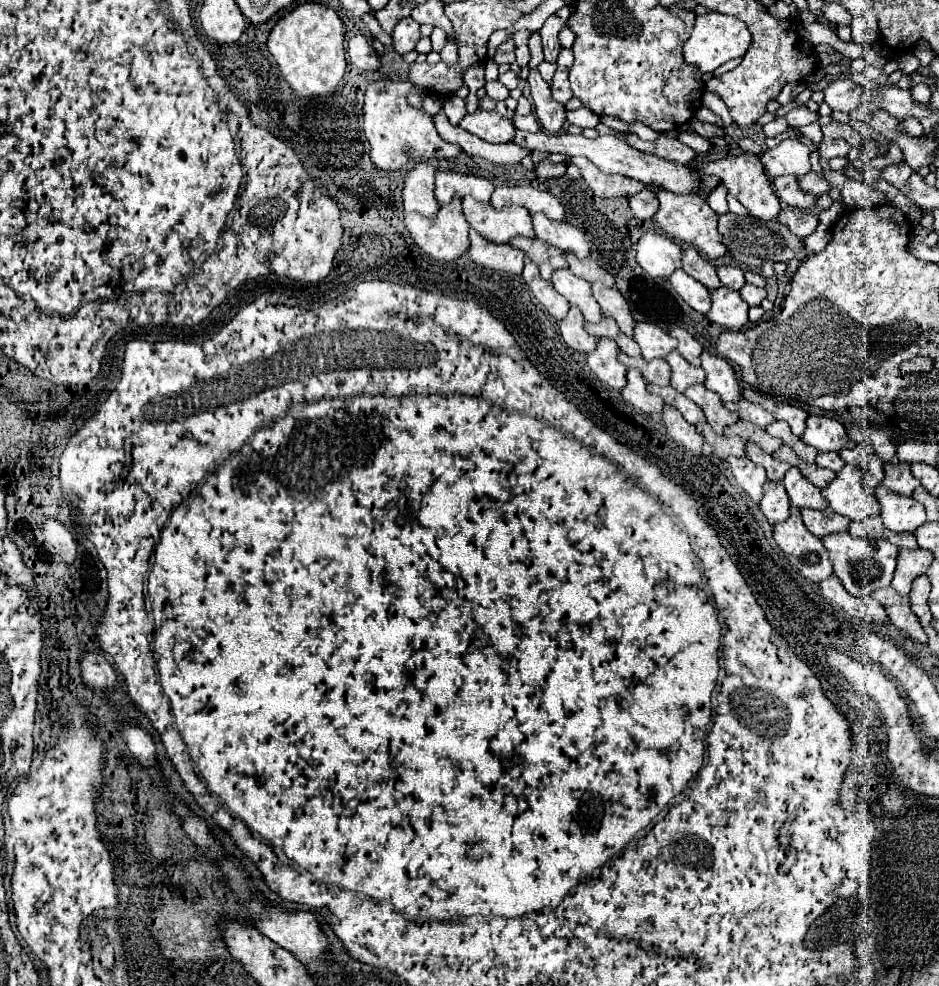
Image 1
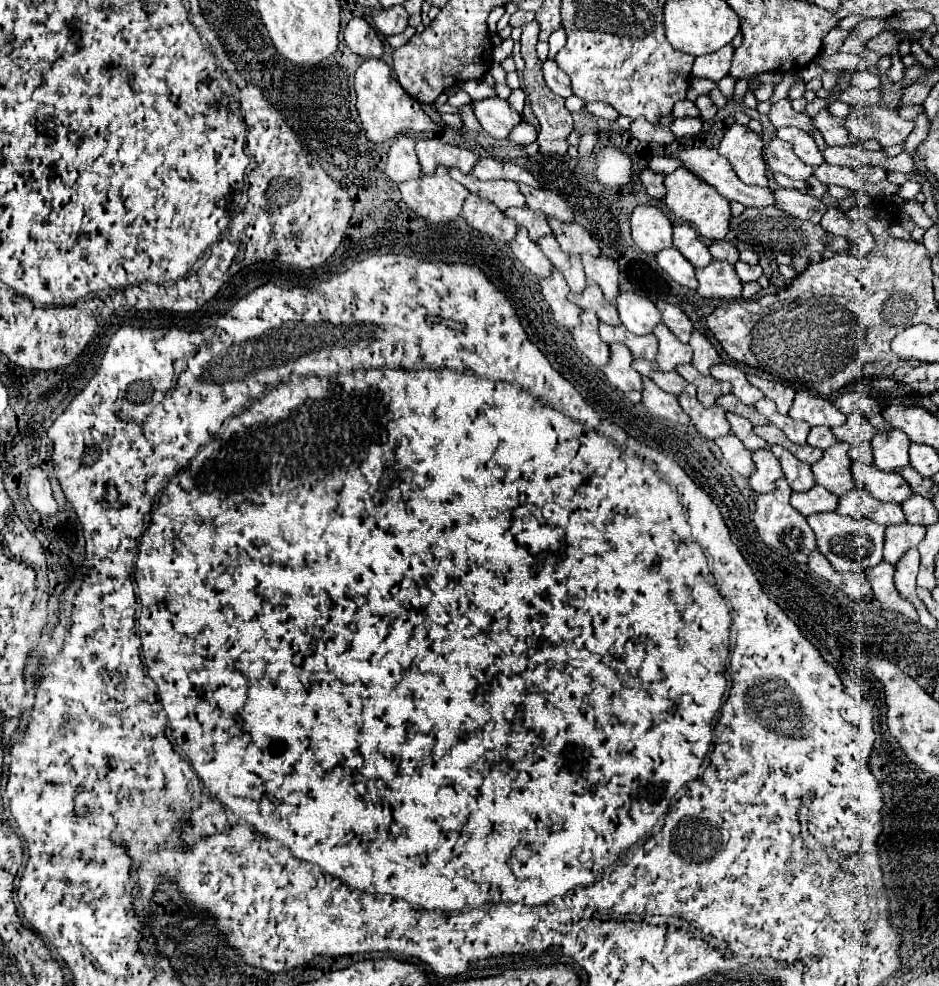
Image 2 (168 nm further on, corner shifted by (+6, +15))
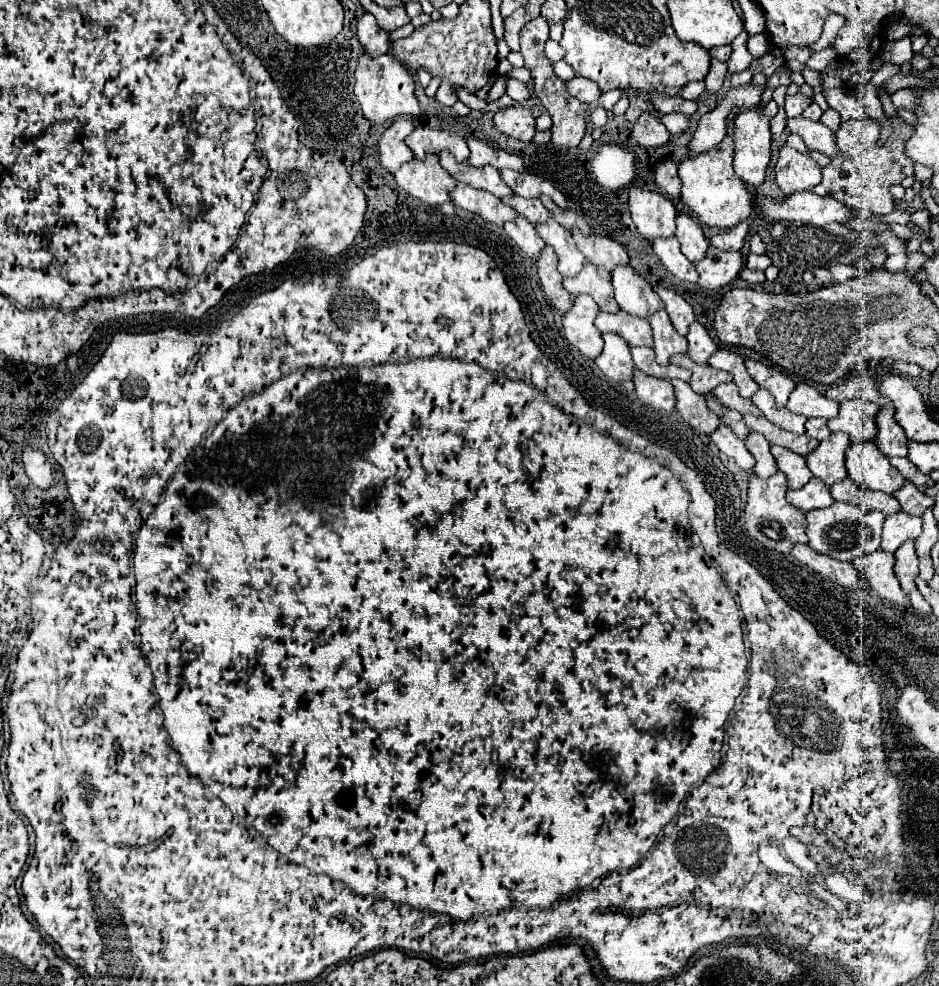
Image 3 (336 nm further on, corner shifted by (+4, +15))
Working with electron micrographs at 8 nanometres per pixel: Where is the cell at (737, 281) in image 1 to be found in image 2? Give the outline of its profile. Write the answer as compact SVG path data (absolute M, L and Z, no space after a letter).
M726 240L710 244L710 254L712 254L712 258L728 260L730 264L736 264L736 260L738 260L738 250L730 242L726 242Z

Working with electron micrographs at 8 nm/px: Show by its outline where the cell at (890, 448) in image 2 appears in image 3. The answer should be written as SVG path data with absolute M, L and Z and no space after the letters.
M888 404L886 408L882 408L876 416L876 426L878 426L878 438L876 438L876 446L878 450L892 458L892 456L908 456L908 438L904 434L904 430L900 428L900 424L896 424L894 420L894 408L892 404Z

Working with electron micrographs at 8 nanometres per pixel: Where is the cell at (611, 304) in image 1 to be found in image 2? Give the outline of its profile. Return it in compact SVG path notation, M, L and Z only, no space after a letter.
M582 254L582 264L588 280L596 282L602 288L606 300L614 304L614 298L618 296L618 262L604 256Z

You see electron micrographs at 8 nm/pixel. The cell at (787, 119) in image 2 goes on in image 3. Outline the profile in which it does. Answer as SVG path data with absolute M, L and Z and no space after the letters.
M802 94L786 96L786 104L784 104L786 118L798 118L810 102L812 102L812 100L810 100L810 98L806 98L806 96L802 96Z

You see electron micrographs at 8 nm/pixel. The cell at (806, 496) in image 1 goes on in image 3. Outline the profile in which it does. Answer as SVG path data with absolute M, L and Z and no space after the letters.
M772 446L772 456L776 458L778 468L786 474L790 488L802 488L810 478L812 472L806 466L806 458L800 454L792 454L792 450L782 446Z

